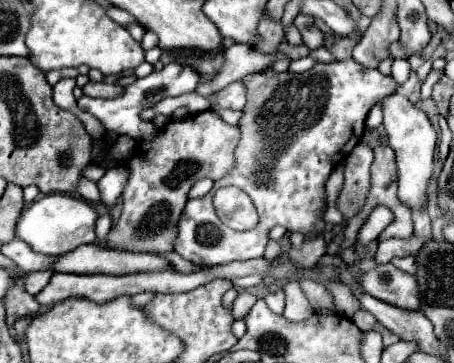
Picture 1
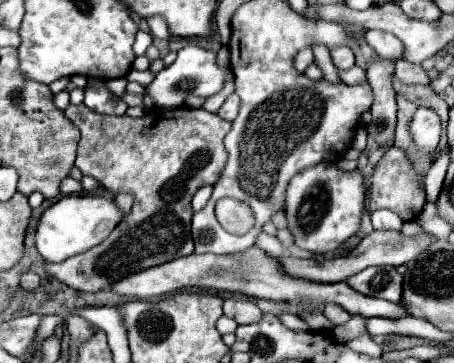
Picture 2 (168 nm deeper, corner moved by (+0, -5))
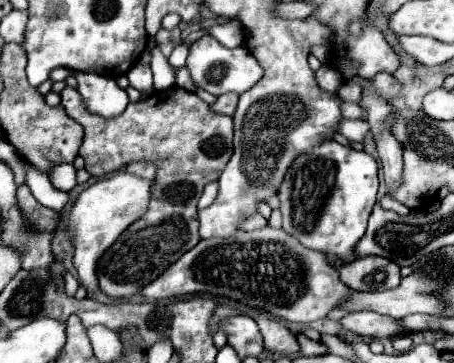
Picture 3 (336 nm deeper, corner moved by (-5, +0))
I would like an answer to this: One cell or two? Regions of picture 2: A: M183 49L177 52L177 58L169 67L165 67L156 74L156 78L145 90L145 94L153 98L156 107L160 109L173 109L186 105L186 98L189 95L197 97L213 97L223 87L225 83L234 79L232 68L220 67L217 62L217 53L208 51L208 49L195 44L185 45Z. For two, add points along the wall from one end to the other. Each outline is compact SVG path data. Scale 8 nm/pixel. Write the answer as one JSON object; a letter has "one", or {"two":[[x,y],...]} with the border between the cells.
{"A":"one"}

